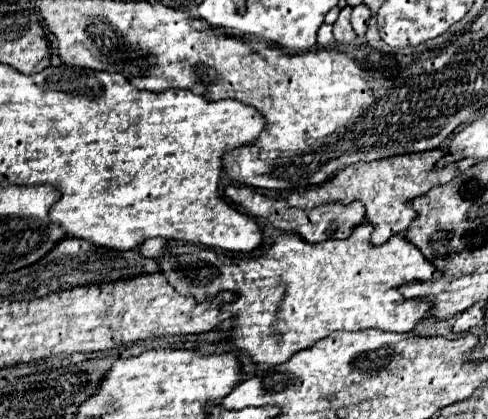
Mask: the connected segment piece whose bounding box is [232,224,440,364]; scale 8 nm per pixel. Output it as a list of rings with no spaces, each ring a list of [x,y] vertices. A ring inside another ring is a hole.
[[[372,224],[354,228],[352,236],[346,240],[326,240],[318,244],[308,244],[296,234],[284,234],[268,248],[266,254],[258,258],[236,258],[240,276],[244,274],[246,278],[244,284],[236,278],[236,292],[238,288],[250,288],[244,290],[248,292],[244,294],[248,296],[248,304],[256,304],[256,288],[274,290],[274,284],[284,284],[284,296],[276,310],[278,320],[274,320],[272,334],[266,322],[256,322],[256,314],[244,314],[244,320],[238,320],[232,328],[232,342],[246,350],[256,364],[282,364],[292,354],[306,350],[308,344],[314,344],[336,330],[356,332],[378,328],[386,332],[412,332],[414,326],[428,316],[432,302],[406,300],[398,288],[406,282],[440,278],[440,272],[436,272],[436,266],[432,266],[404,234],[392,236],[382,246],[372,246],[370,234]]]

